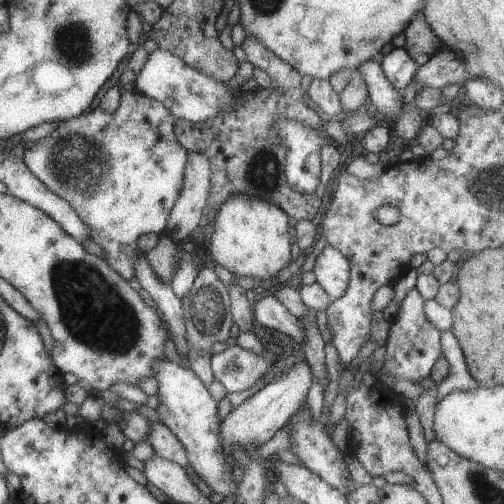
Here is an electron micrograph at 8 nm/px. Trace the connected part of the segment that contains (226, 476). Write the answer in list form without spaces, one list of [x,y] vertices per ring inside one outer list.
[[[161,359],[150,374],[156,380],[157,408],[159,420],[179,439],[186,450],[188,464],[193,467],[196,476],[201,478],[214,493],[224,497],[235,494],[236,485],[231,475],[231,467],[224,463],[220,436],[218,435],[220,418],[216,402],[211,398],[207,387],[195,376],[191,369],[184,369],[175,361]]]

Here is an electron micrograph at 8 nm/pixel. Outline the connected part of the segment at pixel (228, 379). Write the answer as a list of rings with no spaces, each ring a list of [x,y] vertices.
[[[233,345],[210,356],[210,369],[226,392],[241,392],[257,384],[259,378],[273,368],[277,359],[267,349],[257,354]]]

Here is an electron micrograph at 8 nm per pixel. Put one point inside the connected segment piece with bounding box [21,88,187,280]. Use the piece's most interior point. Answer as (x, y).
(122, 171)

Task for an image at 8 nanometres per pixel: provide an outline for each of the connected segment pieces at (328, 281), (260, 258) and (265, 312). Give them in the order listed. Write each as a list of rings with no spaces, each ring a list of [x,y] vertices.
[[[326,244],[313,256],[308,266],[312,269],[316,282],[331,300],[345,292],[349,278],[348,260],[336,248]]]
[[[233,193],[212,214],[213,232],[207,257],[220,264],[235,277],[252,276],[258,280],[274,278],[290,263],[288,214],[277,205],[263,199]]]
[[[273,295],[263,296],[252,304],[253,318],[269,330],[281,331],[302,346],[301,323]]]

